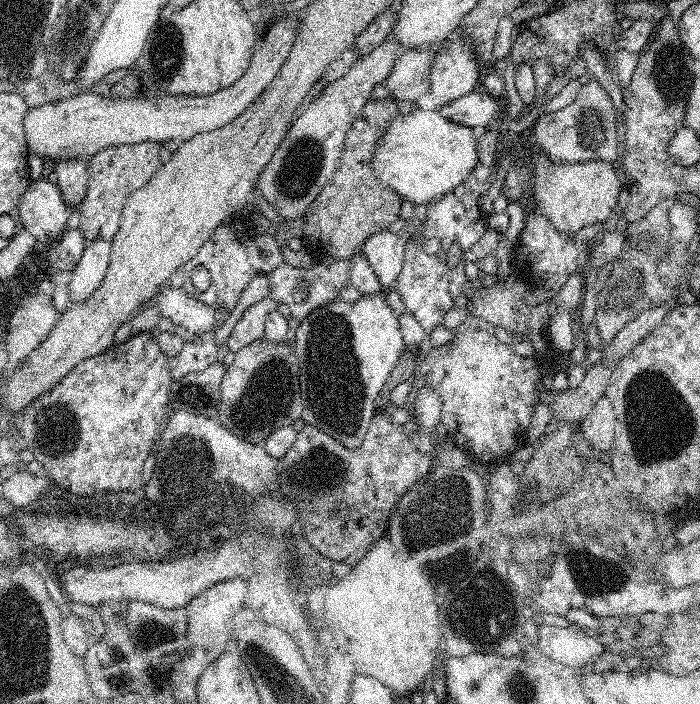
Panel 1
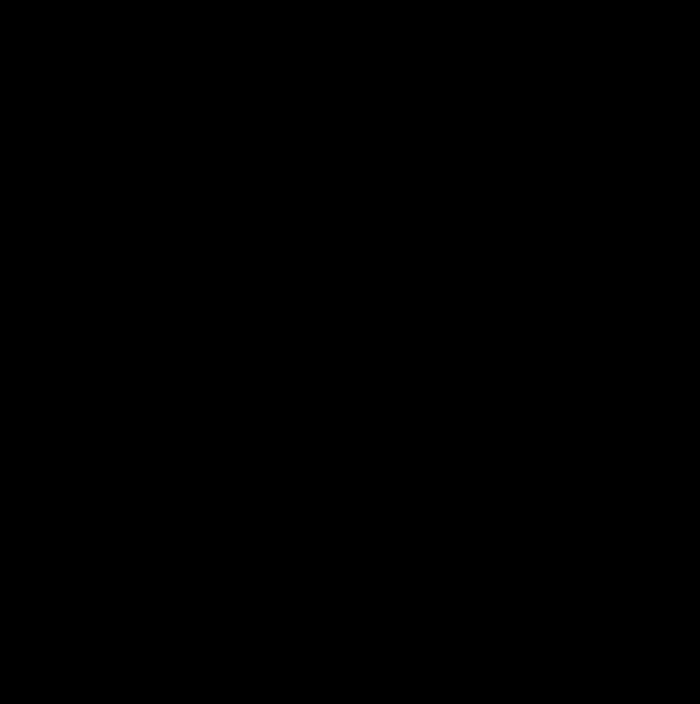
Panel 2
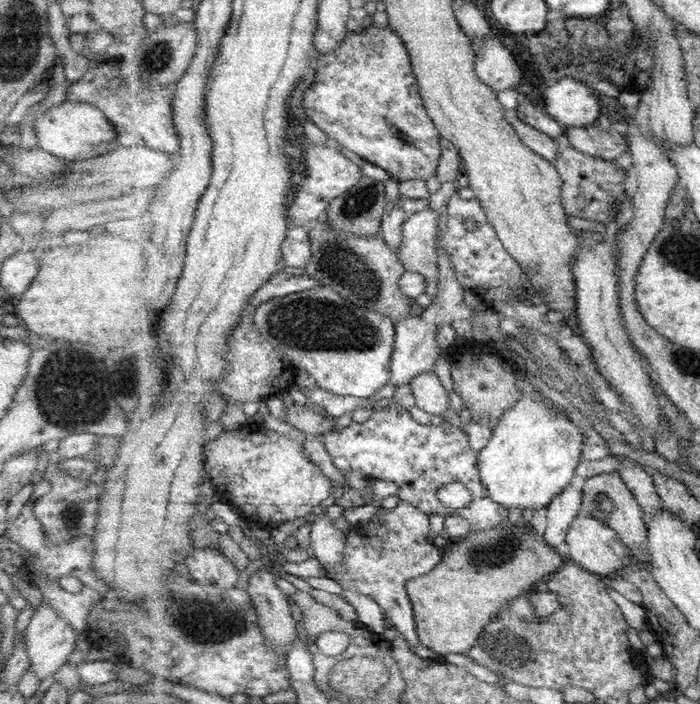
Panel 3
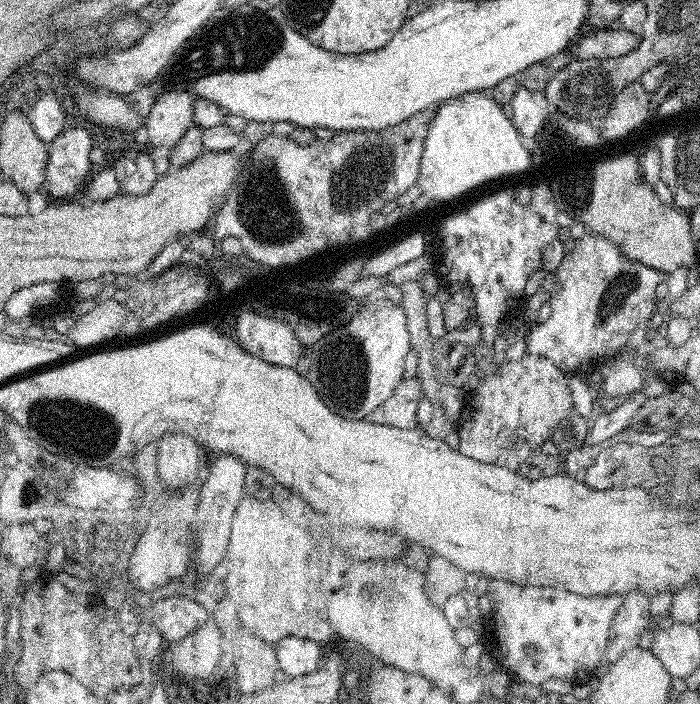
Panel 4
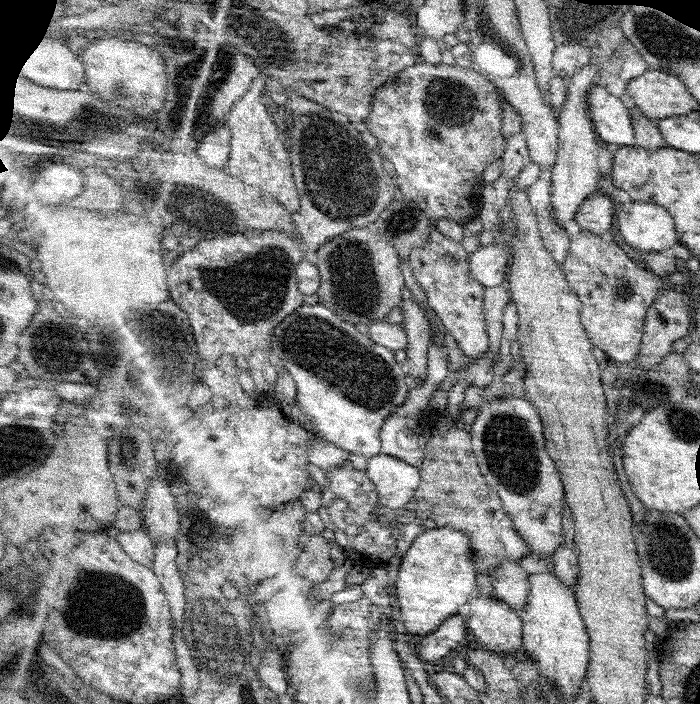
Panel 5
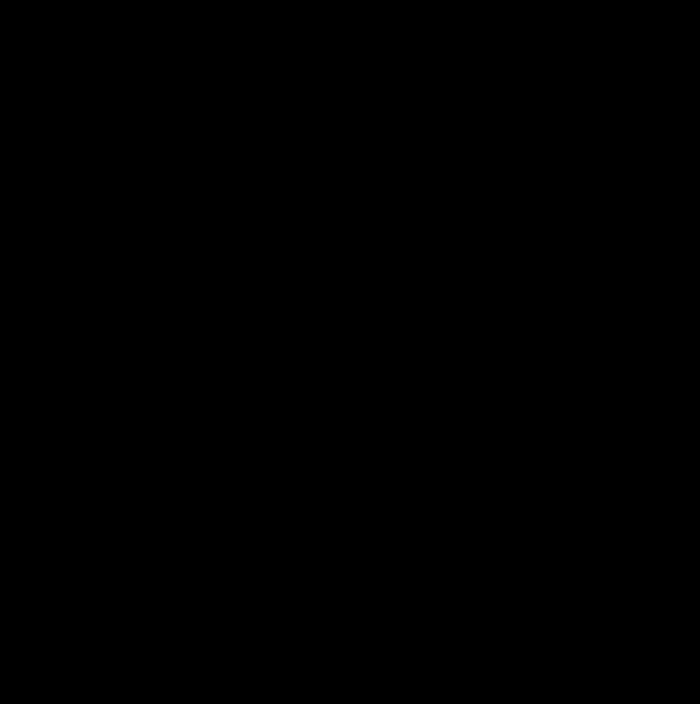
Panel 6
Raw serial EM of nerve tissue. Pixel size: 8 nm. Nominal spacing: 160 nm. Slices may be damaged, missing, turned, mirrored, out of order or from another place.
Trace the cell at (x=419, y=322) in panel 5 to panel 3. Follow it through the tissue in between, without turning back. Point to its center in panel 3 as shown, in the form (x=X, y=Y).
(x=393, y=218)

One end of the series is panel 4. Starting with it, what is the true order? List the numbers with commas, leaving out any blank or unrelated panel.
4, 3, 1, 5

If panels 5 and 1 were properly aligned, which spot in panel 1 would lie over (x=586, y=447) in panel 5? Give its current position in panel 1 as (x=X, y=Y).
(x=245, y=110)

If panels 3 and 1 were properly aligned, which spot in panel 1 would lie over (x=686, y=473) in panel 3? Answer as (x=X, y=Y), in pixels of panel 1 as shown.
(x=374, y=4)

